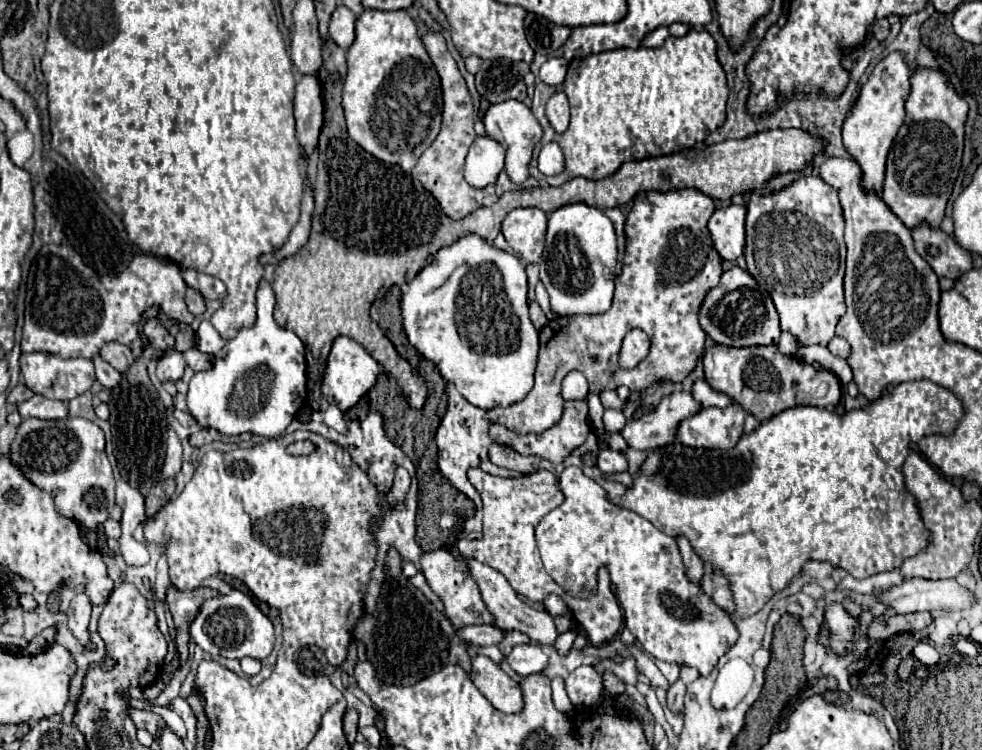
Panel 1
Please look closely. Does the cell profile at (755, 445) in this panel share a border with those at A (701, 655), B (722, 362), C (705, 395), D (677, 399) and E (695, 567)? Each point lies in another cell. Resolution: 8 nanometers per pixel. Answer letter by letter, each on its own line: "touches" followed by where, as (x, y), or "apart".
A: touches (648, 520)
B: touches (797, 406)
C: apart
D: touches (661, 446)
E: touches (693, 549)

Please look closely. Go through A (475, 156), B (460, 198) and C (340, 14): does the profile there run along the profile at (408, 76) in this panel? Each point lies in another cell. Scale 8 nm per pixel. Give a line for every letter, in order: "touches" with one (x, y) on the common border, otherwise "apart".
A: apart
B: touches (442, 98)
C: touches (354, 32)

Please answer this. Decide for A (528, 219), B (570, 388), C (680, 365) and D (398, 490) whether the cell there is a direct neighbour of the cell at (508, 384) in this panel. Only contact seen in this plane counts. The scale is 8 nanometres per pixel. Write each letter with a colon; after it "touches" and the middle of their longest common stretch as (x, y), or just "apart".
A: touches (517, 258)
B: apart
C: touches (533, 383)
D: apart

